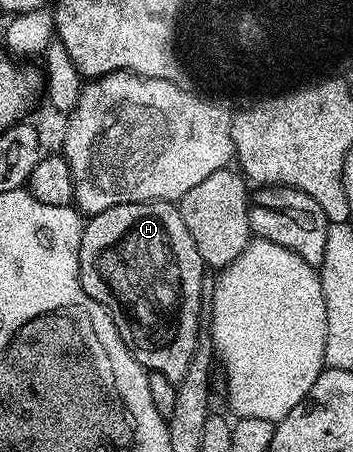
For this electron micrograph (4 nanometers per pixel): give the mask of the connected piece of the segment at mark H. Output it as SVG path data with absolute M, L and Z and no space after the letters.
M146 200L142 204L117 204L103 212L93 213L85 221L82 230L82 245L78 251L78 281L82 284L84 294L88 294L100 306L104 306L110 311L110 317L116 322L120 330L120 338L128 346L131 354L137 358L147 372L159 372L164 374L164 378L171 380L173 384L178 384L188 374L192 366L192 358L196 354L196 346L200 329L198 323L204 320L204 296L202 300L202 271L204 265L200 258L200 250L196 250L196 242L192 242L192 234L188 234L188 226L184 226L184 218L179 214L177 207L173 203L164 200Z

